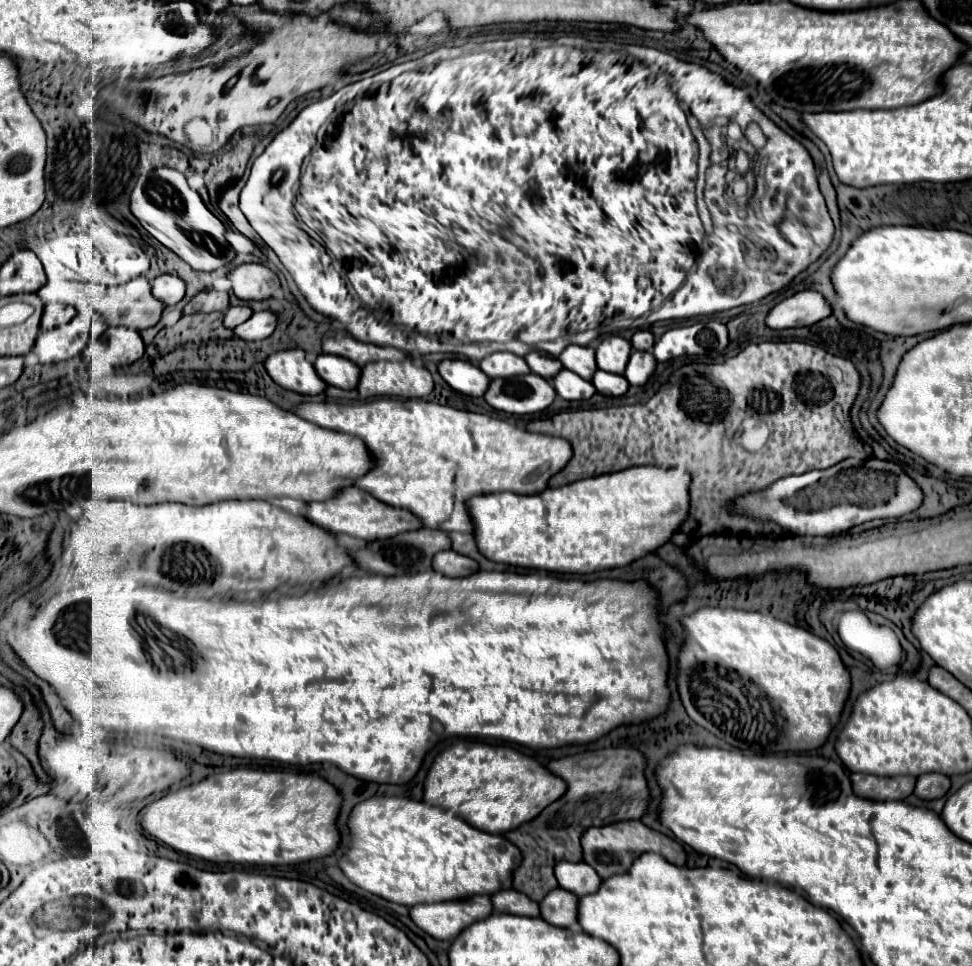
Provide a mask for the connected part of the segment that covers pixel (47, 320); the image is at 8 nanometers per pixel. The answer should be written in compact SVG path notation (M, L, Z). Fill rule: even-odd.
M45 304L43 318L41 318L41 328L49 330L49 328L55 328L59 324L65 324L75 314L77 314L77 310L73 306L65 306L65 304Z

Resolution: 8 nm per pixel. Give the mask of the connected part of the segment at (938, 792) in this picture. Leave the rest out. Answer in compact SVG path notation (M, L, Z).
M939 772L921 774L921 776L917 776L915 794L919 798L923 798L923 800L933 800L933 798L945 796L949 786L951 786L951 782L949 782L949 778L945 774L939 774Z

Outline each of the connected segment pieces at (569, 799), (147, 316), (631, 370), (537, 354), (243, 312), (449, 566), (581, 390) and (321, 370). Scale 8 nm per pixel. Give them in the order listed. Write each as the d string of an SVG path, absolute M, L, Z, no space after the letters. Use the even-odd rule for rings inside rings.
M615 748L615 760L613 750L597 750L565 756L547 764L549 772L567 782L565 794L553 804L549 804L537 818L505 834L505 838L521 850L521 856L525 856L525 884L521 884L521 892L525 896L529 896L533 902L539 902L545 892L559 886L553 876L553 864L561 860L581 860L579 840L587 828L605 826L621 820L639 820L643 816L649 802L643 766L643 756L637 750L627 748ZM631 772L639 776L629 778L625 782L625 776Z
M143 276L133 278L127 284L111 286L111 288L97 286L97 284L85 284L83 290L89 292L87 294L87 296L91 296L89 304L95 306L97 314L109 326L125 326L125 328L133 328L133 330L143 330L143 328L155 326L159 322L159 318L161 318L163 304L159 300L153 300L153 296L149 292L149 279L143 278Z
M631 352L631 358L627 362L627 368L625 368L625 378L629 380L629 384L633 386L643 386L647 382L647 378L653 374L655 370L655 356L651 352Z
M541 350L529 352L525 356L525 362L529 364L531 372L537 372L537 376L545 376L547 380L551 380L563 368L561 362L555 356L551 356L547 352L541 352Z
M229 306L225 310L225 316L223 316L223 326L225 328L235 328L241 322L245 322L251 314L253 314L253 310L249 306Z
M441 550L433 556L433 570L445 576L469 576L477 572L477 562L453 550Z
M565 368L553 378L553 388L565 400L587 400L595 394L595 388L591 382L583 380L581 376L577 376Z
M319 354L319 358L315 360L315 370L327 384L343 390L355 388L361 373L361 368L357 364L335 354Z

